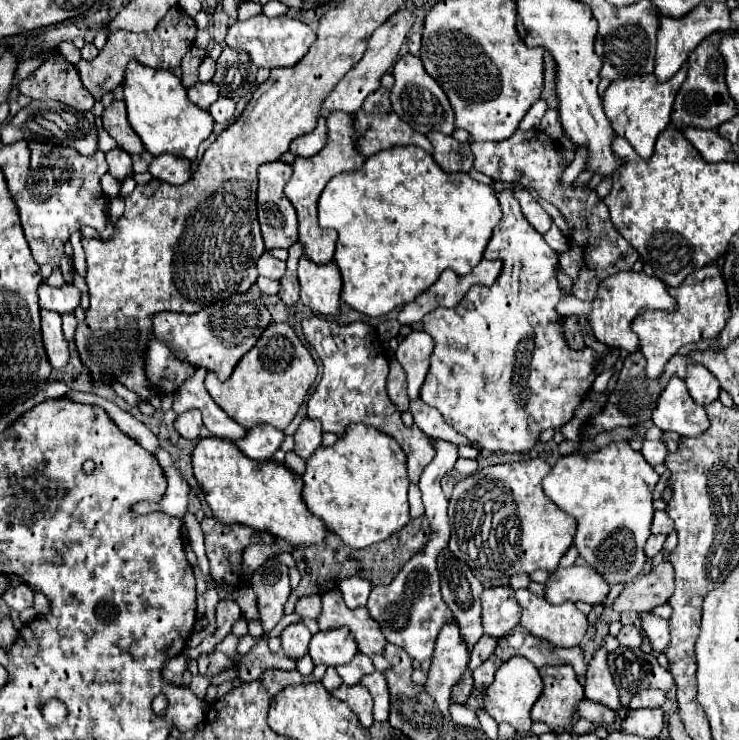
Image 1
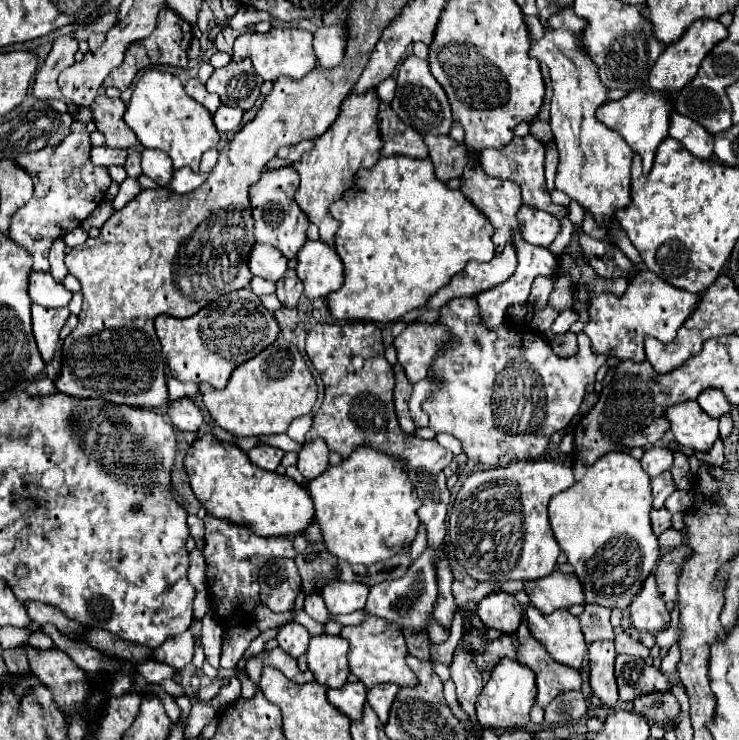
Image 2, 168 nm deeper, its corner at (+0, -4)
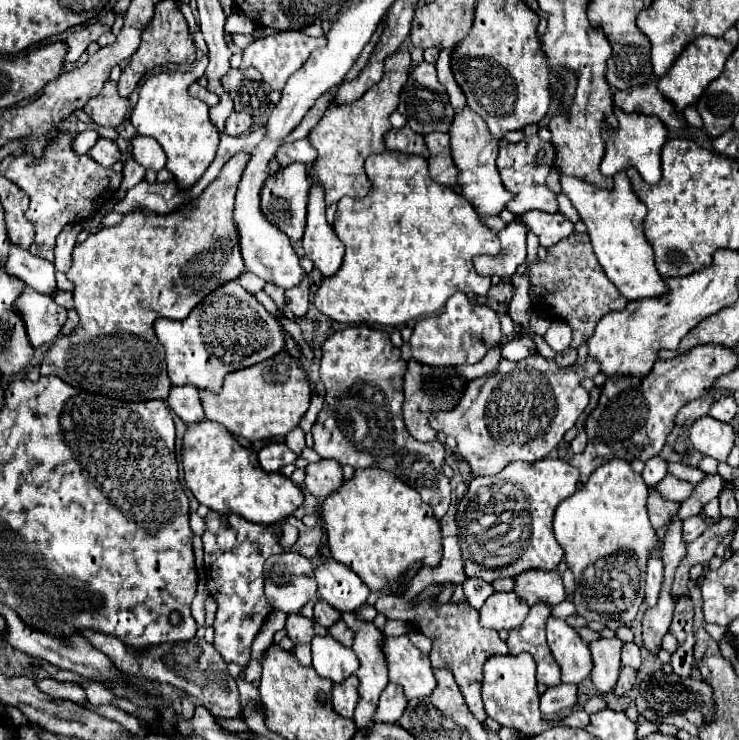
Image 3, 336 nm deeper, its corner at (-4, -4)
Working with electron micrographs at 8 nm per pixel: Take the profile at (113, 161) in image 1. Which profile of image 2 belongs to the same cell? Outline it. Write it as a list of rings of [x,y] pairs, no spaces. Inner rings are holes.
[[[108,145],[92,147],[92,151],[90,151],[92,163],[94,163],[94,165],[104,165],[104,167],[122,165],[122,163],[126,161],[126,155],[128,155],[126,149],[112,149],[112,147],[108,147]]]

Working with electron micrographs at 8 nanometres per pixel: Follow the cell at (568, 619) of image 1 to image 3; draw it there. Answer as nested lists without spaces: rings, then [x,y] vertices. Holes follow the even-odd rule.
[[[552,615],[546,621],[546,635],[550,651],[562,669],[562,681],[580,683],[586,679],[592,669],[592,653],[580,635],[564,619]]]

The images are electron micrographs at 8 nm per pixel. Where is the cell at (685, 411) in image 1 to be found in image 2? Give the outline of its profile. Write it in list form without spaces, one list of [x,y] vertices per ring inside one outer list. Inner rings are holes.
[[[686,401],[670,407],[666,411],[666,417],[672,423],[676,441],[688,449],[710,451],[718,441],[718,419],[702,413],[696,401]]]

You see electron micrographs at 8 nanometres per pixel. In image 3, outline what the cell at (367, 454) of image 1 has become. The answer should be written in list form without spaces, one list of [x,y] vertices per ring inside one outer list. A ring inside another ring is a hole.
[[[384,469],[354,471],[352,479],[344,481],[336,493],[330,493],[322,501],[322,519],[324,519],[324,529],[328,535],[328,549],[332,559],[344,563],[354,573],[358,573],[358,577],[362,577],[362,581],[370,585],[370,591],[400,593],[402,587],[408,583],[408,577],[412,577],[422,565],[438,567],[442,559],[440,523],[434,519],[430,505],[422,501],[416,489],[404,485],[390,471]]]

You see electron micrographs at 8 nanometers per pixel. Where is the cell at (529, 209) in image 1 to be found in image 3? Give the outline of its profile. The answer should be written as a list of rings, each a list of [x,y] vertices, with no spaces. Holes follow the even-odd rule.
[[[528,211],[520,215],[520,221],[538,235],[540,245],[550,249],[558,241],[566,239],[572,231],[574,225],[558,211],[558,213],[544,213],[544,211]]]

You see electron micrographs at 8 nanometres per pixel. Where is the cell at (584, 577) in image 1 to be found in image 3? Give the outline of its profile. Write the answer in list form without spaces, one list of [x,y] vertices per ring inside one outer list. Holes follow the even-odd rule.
[[[550,571],[550,573],[522,573],[522,577],[516,577],[516,587],[514,593],[524,599],[530,607],[536,603],[546,603],[548,607],[554,607],[562,601],[566,601],[566,589],[562,583],[560,571]]]

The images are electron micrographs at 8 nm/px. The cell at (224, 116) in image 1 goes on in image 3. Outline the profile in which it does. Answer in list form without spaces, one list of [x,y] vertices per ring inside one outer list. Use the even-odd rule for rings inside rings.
[[[234,111],[226,119],[226,133],[228,135],[242,135],[244,131],[248,131],[250,123],[252,123],[252,117],[246,111]]]

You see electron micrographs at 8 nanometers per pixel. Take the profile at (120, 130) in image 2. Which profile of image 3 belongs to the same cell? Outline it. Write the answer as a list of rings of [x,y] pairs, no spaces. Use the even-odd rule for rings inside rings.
[[[106,81],[102,93],[98,93],[98,97],[92,97],[84,111],[86,115],[102,127],[120,127],[126,121],[126,113],[130,109],[130,101],[122,99],[116,91],[116,83],[114,81]]]

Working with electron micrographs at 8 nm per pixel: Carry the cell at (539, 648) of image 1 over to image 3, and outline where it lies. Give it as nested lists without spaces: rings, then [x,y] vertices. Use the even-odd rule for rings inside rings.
[[[382,595],[374,607],[378,609],[378,613],[382,613],[386,617],[404,619],[404,621],[412,623],[420,633],[424,633],[426,637],[432,639],[432,651],[430,651],[432,667],[452,669],[454,679],[464,693],[464,699],[466,699],[470,713],[480,723],[484,723],[486,713],[482,709],[482,697],[480,697],[480,681],[484,677],[482,667],[496,653],[500,653],[500,655],[510,653],[506,641],[502,641],[498,637],[498,631],[482,627],[478,611],[466,603],[464,605],[456,605],[456,603],[438,605],[438,603],[434,603],[434,599],[426,599],[426,601],[418,603],[416,607],[410,607],[410,601],[404,601],[398,595]]]

